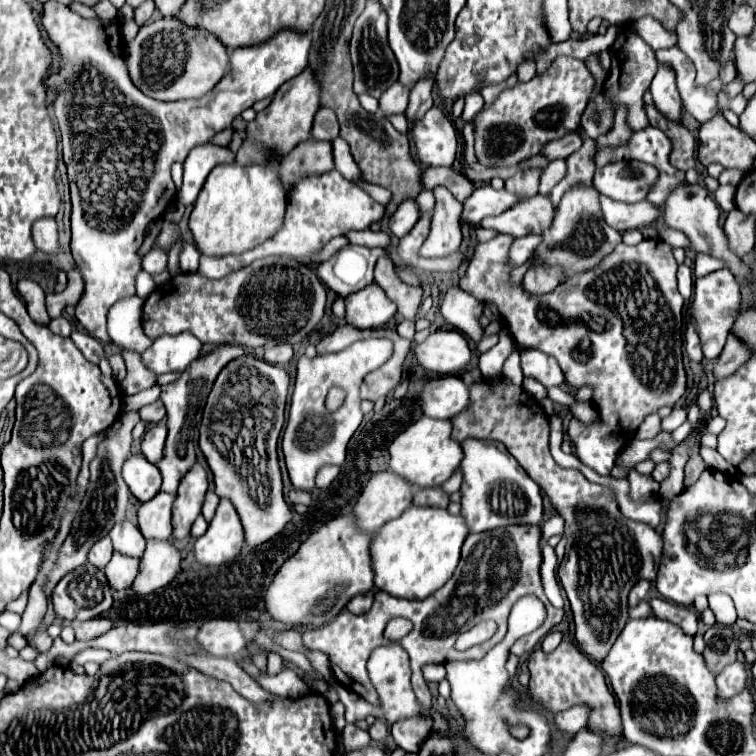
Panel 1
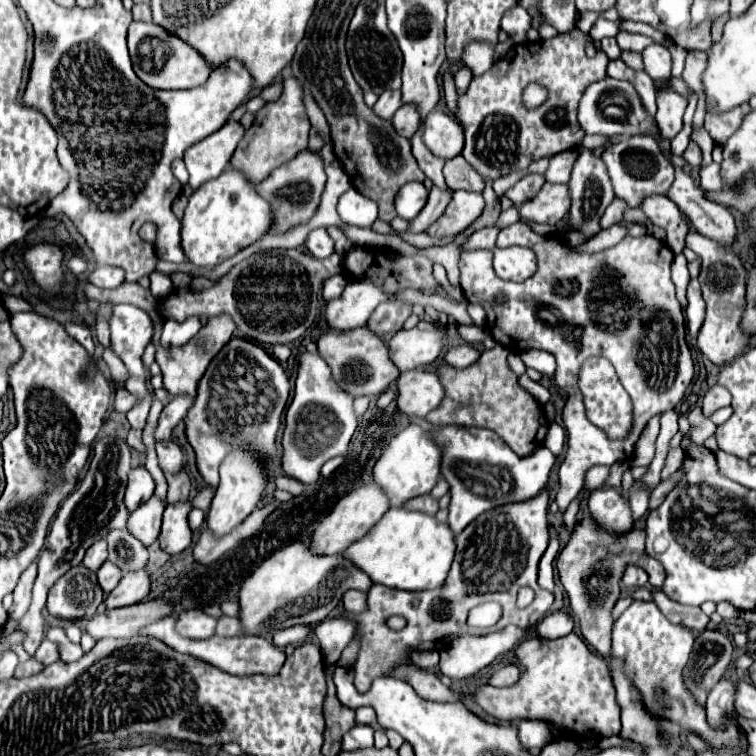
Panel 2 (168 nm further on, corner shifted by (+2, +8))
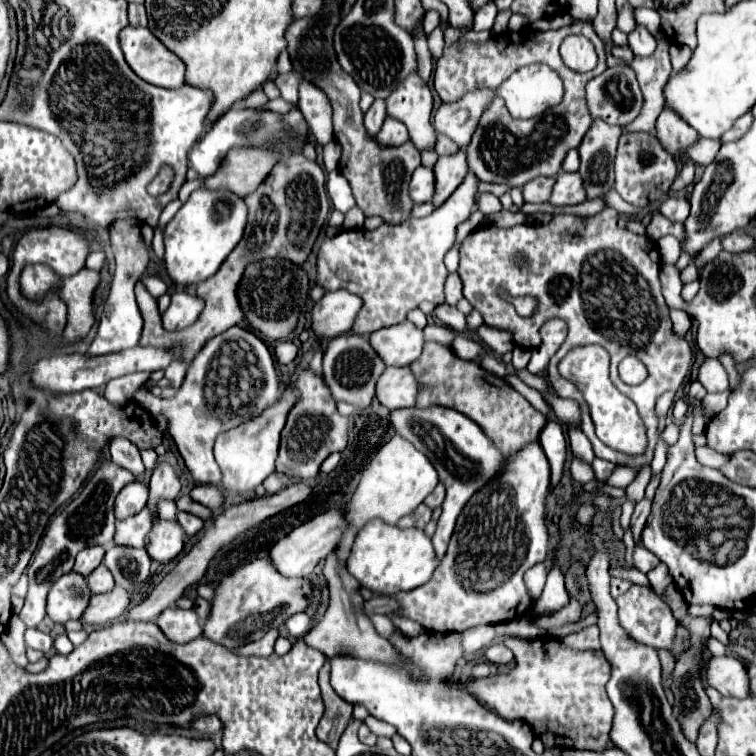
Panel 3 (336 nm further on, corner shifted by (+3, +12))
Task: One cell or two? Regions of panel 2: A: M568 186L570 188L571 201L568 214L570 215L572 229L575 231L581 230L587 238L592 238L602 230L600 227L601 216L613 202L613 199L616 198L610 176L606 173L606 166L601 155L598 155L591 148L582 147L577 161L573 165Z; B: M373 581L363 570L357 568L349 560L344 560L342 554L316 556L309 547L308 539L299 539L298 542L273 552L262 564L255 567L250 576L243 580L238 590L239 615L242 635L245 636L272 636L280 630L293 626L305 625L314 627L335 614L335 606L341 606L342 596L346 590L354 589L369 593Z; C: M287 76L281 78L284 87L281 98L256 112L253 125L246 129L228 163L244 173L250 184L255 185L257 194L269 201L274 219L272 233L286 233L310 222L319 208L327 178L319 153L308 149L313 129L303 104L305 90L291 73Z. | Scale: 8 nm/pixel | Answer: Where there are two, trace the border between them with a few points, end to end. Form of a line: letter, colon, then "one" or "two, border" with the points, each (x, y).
A: one
B: one
C: two, border (307, 149), (298, 151), (255, 185)

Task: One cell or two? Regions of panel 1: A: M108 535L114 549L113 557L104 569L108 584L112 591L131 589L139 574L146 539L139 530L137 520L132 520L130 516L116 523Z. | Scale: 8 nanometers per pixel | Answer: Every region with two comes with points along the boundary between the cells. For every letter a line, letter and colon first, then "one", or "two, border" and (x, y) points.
A: two, border (114, 551), (133, 555), (139, 559)

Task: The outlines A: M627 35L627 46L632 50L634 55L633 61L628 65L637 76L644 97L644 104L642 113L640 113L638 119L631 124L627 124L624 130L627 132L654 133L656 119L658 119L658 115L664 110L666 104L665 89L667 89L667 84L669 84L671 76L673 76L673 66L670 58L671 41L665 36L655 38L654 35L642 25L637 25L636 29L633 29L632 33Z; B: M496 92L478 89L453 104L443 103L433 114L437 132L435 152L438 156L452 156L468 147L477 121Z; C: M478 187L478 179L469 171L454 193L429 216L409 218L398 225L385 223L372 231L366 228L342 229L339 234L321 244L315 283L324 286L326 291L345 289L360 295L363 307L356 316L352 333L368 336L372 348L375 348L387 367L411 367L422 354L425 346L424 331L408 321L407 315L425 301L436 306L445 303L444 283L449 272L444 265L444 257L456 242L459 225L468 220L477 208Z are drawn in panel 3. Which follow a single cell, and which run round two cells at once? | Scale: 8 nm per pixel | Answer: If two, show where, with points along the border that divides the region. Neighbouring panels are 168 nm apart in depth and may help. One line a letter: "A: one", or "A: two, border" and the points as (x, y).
A: two, border (657, 38), (655, 49), (650, 55), (642, 58), (638, 55), (634, 56)
B: two, border (437, 135), (445, 135), (459, 148)
C: two, border (406, 319), (400, 323), (381, 327), (368, 336)

